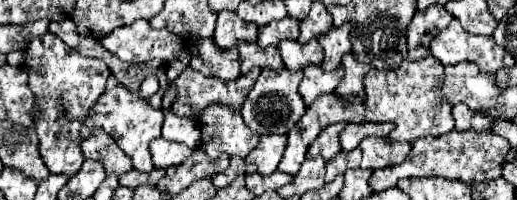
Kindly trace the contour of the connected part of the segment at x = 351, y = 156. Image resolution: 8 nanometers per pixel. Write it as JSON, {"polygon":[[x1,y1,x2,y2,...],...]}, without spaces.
{"polygon":[[356,148,352,152,340,152,334,160,326,162,326,176,324,182,332,182,338,174,344,174,344,170,348,168,360,168,360,160,362,160,362,150]]}

